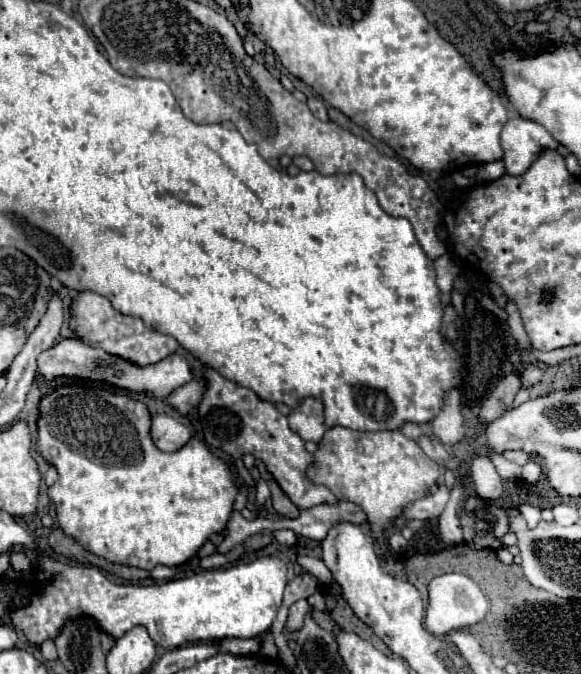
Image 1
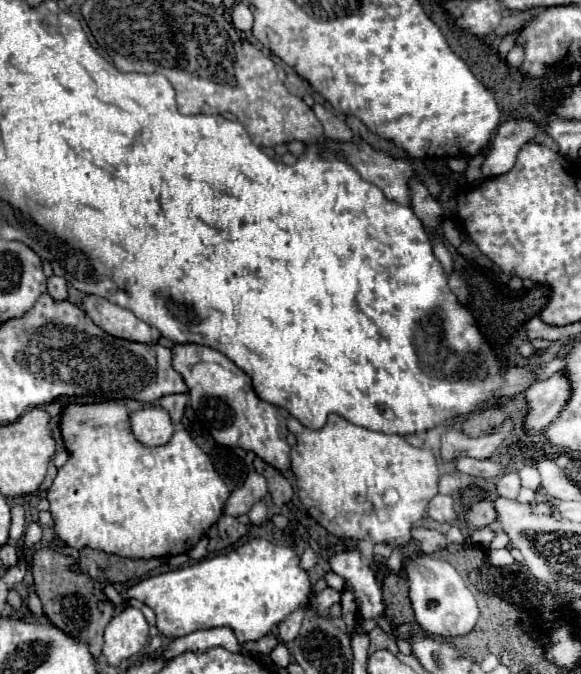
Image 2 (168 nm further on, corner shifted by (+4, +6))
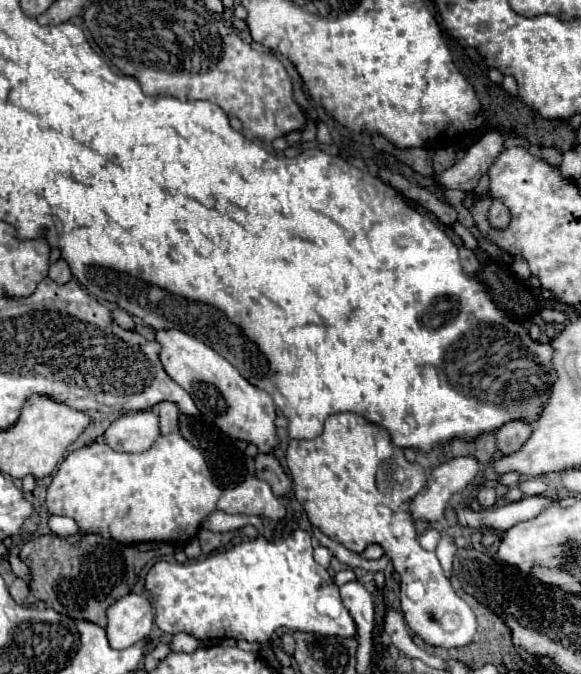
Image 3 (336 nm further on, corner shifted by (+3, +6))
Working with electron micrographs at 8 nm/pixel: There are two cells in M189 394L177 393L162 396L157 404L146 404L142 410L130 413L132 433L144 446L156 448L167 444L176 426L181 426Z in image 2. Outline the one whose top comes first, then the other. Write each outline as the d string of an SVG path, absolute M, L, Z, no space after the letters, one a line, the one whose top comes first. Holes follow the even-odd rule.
M187 393L168 394L157 400L157 404L168 411L168 414L172 417L172 422L176 426L181 426L181 419L183 418L185 407L188 406L188 403L189 394Z
M146 404L142 410L130 413L130 425L137 441L150 448L167 444L176 429L168 411L159 404Z

